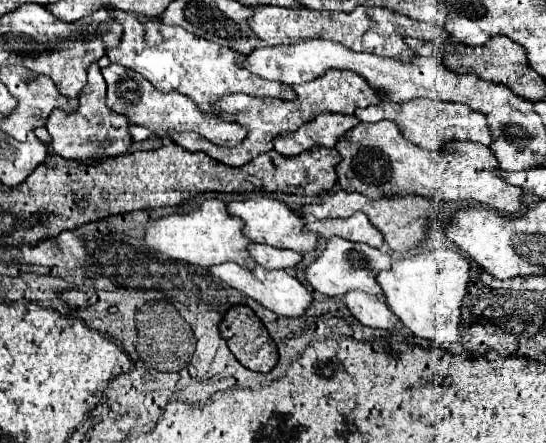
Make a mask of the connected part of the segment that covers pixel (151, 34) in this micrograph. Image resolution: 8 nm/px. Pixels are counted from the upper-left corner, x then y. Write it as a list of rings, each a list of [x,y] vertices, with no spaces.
[[[153,18],[151,22],[145,24],[145,38],[147,38],[147,42],[151,42],[151,44],[161,42],[161,34],[159,34],[159,30],[157,30],[157,22],[159,22],[159,20],[161,20],[161,18]]]

